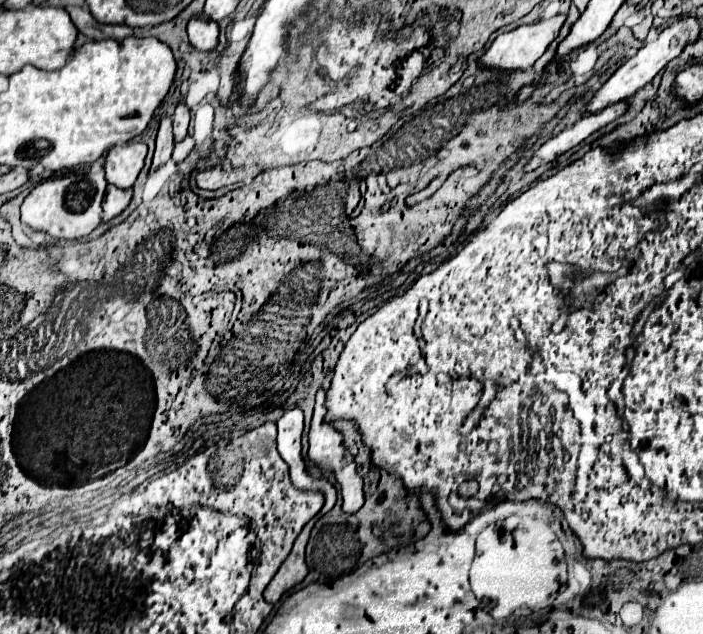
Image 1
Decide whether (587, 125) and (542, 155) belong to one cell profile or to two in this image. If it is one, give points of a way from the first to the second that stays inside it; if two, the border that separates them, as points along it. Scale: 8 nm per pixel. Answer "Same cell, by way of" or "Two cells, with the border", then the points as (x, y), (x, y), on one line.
Same cell, by way of (564, 141)

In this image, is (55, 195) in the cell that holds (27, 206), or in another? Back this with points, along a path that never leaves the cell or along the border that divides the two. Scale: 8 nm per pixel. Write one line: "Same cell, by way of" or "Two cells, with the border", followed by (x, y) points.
Same cell, by way of (42, 204)

